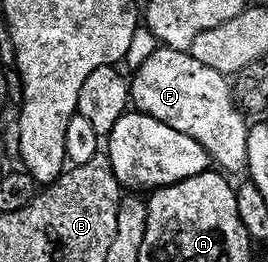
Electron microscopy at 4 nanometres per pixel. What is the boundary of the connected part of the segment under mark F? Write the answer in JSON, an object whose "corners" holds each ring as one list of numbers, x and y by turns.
{"corners":[[158,47,158,50,143,63,142,70,135,77,132,77,130,96,133,108,137,112,146,113,152,119,172,127,173,130,196,139,201,147,207,149,218,165,223,165,223,167,221,166,223,170,245,170,248,165,246,156,248,155,251,126,246,125,245,119,238,114,240,105,236,100,236,89,234,93,230,81,231,78,227,74,212,71,212,67,204,67,204,63,200,63,200,59,196,59,193,52,181,53,175,49]]}

